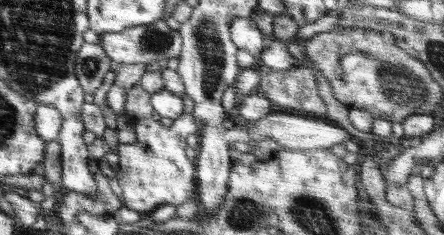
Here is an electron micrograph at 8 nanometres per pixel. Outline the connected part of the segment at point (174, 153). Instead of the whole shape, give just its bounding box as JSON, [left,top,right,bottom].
[116,113,201,213]

